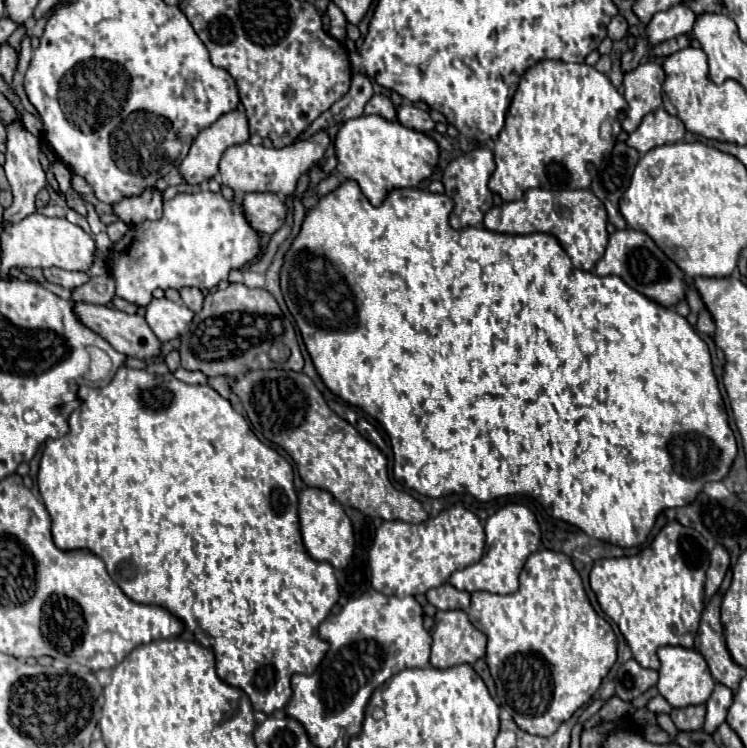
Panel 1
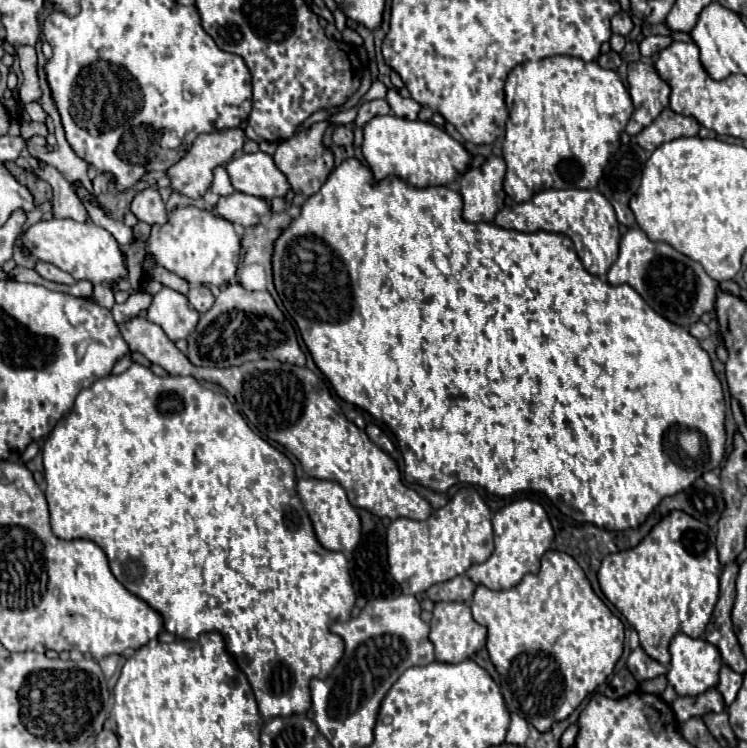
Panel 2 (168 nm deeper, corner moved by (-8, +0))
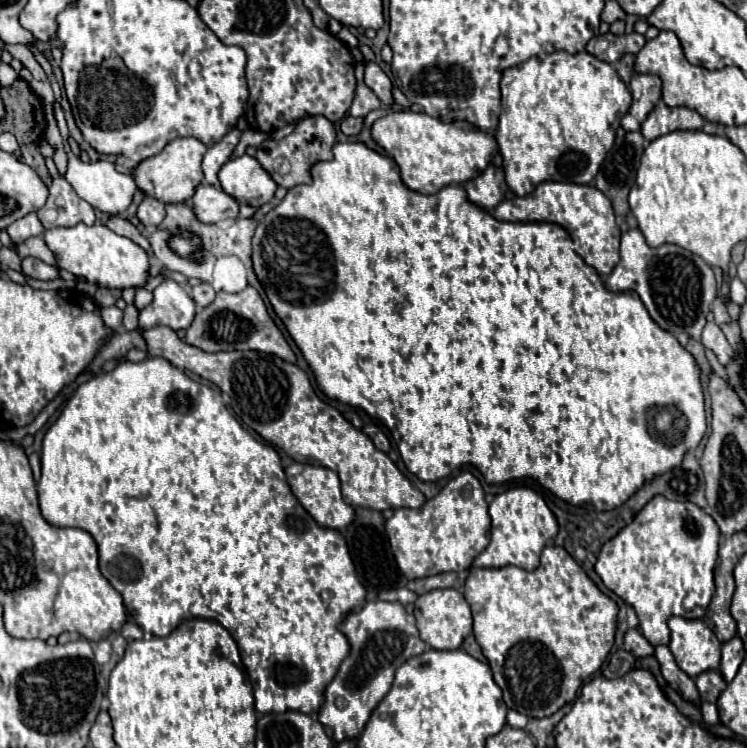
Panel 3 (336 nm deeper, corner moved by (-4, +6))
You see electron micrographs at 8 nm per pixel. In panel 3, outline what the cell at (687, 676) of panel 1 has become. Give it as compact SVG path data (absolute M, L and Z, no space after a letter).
M673 616L669 620L669 630L669 650L673 652L677 666L687 676L697 678L699 674L719 666L721 642L703 620L685 620Z

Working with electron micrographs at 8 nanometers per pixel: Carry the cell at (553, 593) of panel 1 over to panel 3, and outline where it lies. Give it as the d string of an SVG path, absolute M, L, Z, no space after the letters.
M547 546L541 554L539 568L531 572L517 566L499 570L471 568L463 596L473 610L473 634L489 660L495 684L503 690L503 700L509 704L511 694L513 710L529 718L551 716L567 702L575 700L581 684L603 666L615 642L617 604L593 584L561 546Z

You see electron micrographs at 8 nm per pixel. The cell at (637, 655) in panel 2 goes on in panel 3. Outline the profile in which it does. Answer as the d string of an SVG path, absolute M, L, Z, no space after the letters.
M635 628L625 634L625 650L637 658L649 658L655 654L655 648L645 640L645 636Z

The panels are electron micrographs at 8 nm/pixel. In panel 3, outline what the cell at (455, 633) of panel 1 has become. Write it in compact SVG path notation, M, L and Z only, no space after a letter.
M453 588L431 590L427 594L421 594L415 602L415 618L417 628L421 632L421 640L435 650L457 650L473 630L471 608L465 598Z

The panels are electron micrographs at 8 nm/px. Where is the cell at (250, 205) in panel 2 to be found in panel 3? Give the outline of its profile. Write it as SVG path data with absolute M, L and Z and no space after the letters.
M201 184L193 196L193 210L201 222L233 220L239 216L239 202L221 188Z

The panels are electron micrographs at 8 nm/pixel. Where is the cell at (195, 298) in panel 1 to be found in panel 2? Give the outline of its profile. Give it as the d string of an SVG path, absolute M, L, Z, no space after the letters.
M193 286L193 288L189 290L187 298L189 298L191 306L195 306L195 310L199 310L201 314L207 312L207 310L213 306L213 302L215 302L215 296L213 296L211 290L205 288L205 286Z

